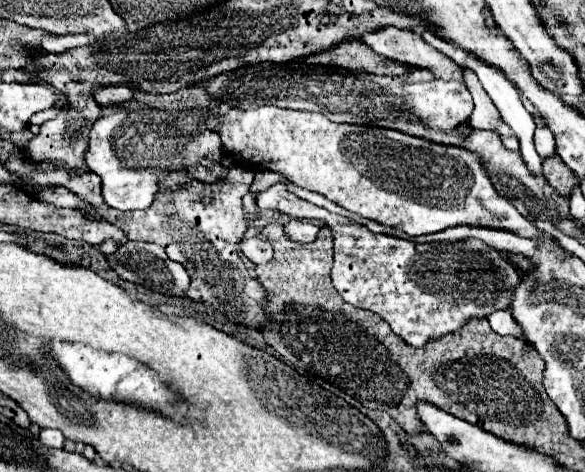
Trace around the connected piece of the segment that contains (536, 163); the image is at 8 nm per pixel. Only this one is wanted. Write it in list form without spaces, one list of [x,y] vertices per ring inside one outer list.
[[[424,30],[421,37],[434,48],[451,58],[455,63],[459,64],[459,66],[463,66],[463,68],[471,68],[471,70],[477,74],[477,78],[479,78],[479,82],[481,82],[481,86],[483,86],[483,90],[485,90],[485,92],[489,94],[489,98],[493,100],[493,104],[495,104],[495,108],[499,110],[503,122],[509,124],[511,130],[517,134],[517,138],[519,138],[519,142],[521,142],[521,156],[525,158],[525,164],[527,164],[529,172],[531,172],[535,178],[543,178],[543,158],[537,154],[537,150],[535,150],[535,146],[533,146],[535,122],[533,122],[531,114],[525,110],[525,106],[523,106],[523,102],[521,102],[521,96],[523,96],[521,90],[519,90],[519,88],[517,88],[517,86],[515,86],[515,84],[513,84],[503,72],[499,72],[497,68],[493,68],[493,66],[489,66],[489,64],[479,62],[477,58],[473,58],[471,54],[467,54],[463,48],[459,48],[459,46],[451,46],[451,44],[433,35],[428,30]]]

